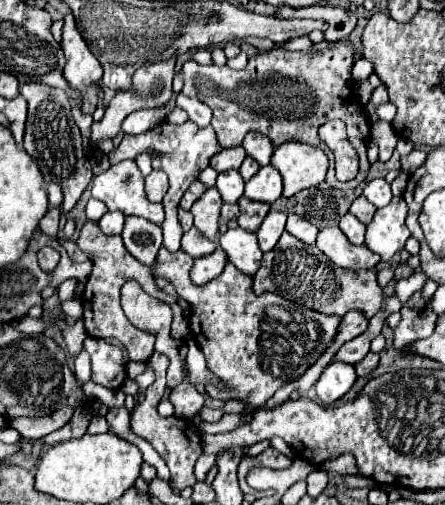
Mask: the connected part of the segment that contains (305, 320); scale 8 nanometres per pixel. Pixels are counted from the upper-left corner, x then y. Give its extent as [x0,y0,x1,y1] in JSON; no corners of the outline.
[154,246,340,412]

